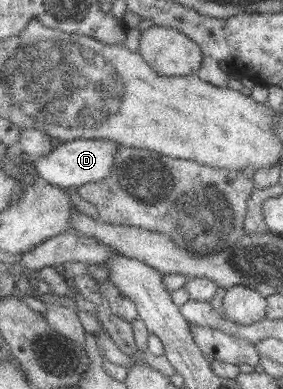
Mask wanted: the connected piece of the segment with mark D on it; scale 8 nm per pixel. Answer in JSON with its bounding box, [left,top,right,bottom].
[33,138,119,188]

